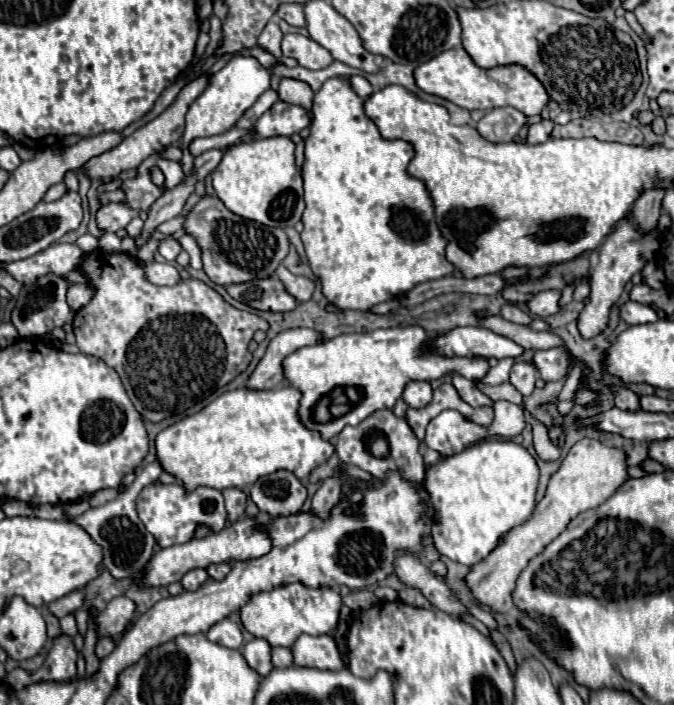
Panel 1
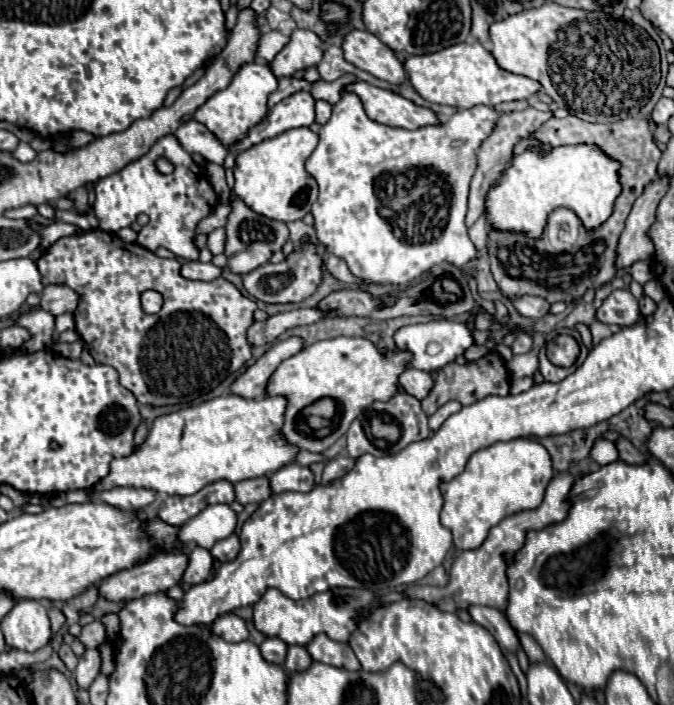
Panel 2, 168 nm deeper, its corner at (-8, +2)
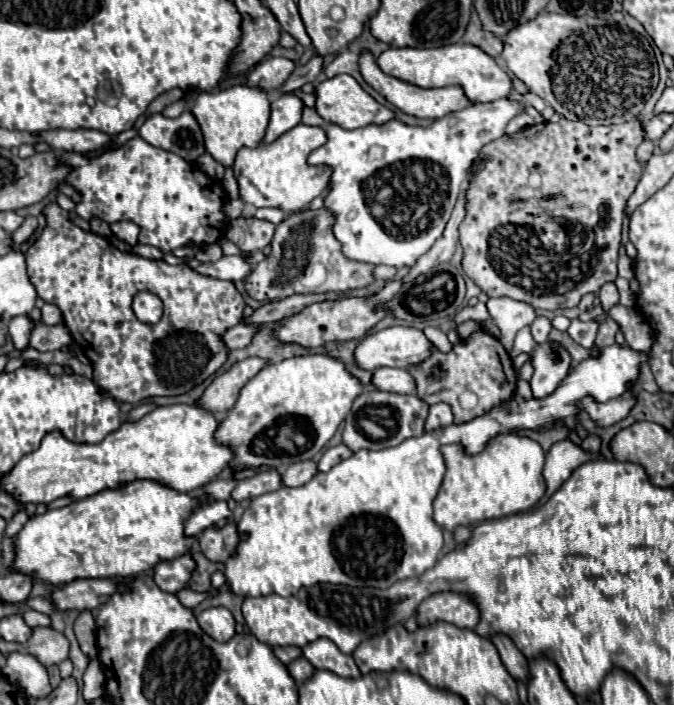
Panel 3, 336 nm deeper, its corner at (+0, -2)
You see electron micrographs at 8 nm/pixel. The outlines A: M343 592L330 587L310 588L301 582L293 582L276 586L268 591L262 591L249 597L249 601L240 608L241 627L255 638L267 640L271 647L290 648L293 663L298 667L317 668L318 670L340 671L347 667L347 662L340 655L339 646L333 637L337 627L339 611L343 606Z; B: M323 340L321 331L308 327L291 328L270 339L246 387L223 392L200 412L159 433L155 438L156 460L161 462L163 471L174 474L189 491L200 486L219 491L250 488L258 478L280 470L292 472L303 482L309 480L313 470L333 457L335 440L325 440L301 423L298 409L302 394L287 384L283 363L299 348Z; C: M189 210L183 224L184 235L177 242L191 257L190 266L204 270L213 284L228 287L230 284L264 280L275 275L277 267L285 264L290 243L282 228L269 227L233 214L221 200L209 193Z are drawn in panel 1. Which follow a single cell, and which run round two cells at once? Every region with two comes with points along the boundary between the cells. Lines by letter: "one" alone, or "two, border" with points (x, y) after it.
A: two, border (332, 634), (329, 632), (320, 635), (303, 633), (290, 647)
B: two, border (286, 384), (279, 384), (270, 389), (246, 387)
C: two, border (185, 234), (190, 235), (197, 243), (201, 252), (202, 267)

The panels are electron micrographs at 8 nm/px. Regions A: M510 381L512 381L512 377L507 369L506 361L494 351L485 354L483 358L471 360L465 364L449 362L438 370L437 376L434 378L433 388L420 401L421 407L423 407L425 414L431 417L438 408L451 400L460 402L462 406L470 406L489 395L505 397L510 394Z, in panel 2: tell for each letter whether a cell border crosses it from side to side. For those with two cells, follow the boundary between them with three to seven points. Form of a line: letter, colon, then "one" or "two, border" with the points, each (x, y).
A: one

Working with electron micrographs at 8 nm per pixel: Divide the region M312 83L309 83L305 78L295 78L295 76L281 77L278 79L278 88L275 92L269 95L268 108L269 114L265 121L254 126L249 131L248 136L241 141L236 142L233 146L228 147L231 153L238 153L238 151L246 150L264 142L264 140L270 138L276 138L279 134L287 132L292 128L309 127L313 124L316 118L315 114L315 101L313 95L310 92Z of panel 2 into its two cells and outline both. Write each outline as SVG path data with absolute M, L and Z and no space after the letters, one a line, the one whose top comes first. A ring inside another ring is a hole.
M295 76L281 77L278 79L278 88L269 95L268 108L273 108L275 104L299 91L310 91L312 83L305 78L295 78Z
M299 91L281 100L269 110L265 121L254 126L248 136L233 146L228 147L231 153L246 150L292 128L309 127L316 118L315 101L310 91Z

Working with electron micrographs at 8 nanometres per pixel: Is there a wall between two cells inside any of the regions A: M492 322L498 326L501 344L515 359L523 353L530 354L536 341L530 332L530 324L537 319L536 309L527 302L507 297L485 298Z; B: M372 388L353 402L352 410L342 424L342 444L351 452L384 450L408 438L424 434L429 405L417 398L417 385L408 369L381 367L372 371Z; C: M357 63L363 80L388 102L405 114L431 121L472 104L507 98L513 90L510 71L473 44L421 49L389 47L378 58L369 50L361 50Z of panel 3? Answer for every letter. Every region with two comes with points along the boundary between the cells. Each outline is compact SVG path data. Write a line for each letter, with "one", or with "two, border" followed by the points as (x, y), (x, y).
A: two, border (529, 327), (525, 325), (514, 336), (508, 351)
B: two, border (372, 387), (383, 391), (401, 394), (413, 393), (415, 395)
C: two, border (377, 58), (376, 63), (386, 73), (422, 88), (458, 85), (470, 104)

